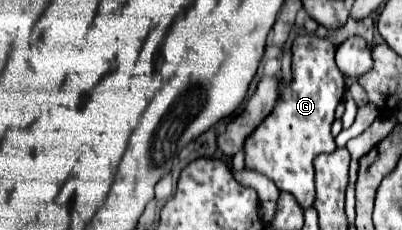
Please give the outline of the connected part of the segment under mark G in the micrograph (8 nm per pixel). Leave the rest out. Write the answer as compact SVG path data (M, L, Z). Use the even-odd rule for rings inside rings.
M300 35L294 39L292 81L282 89L282 71L276 73L280 89L278 103L244 145L244 167L272 179L280 191L294 195L302 209L308 209L314 203L314 157L336 149L330 125L334 121L334 111L344 97L346 85L334 63L334 51L336 47L330 39L316 35Z

